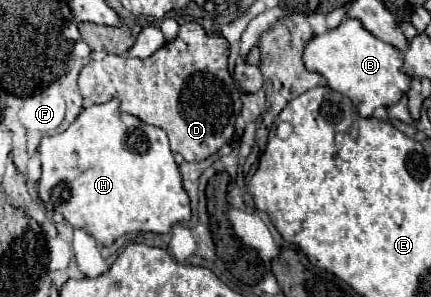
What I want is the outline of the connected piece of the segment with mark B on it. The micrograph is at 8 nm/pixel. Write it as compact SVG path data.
M345 19L337 29L315 35L305 47L303 61L309 71L321 73L333 91L347 95L361 117L371 117L377 107L395 105L411 87L411 77L401 73L403 53L373 37L357 19Z

